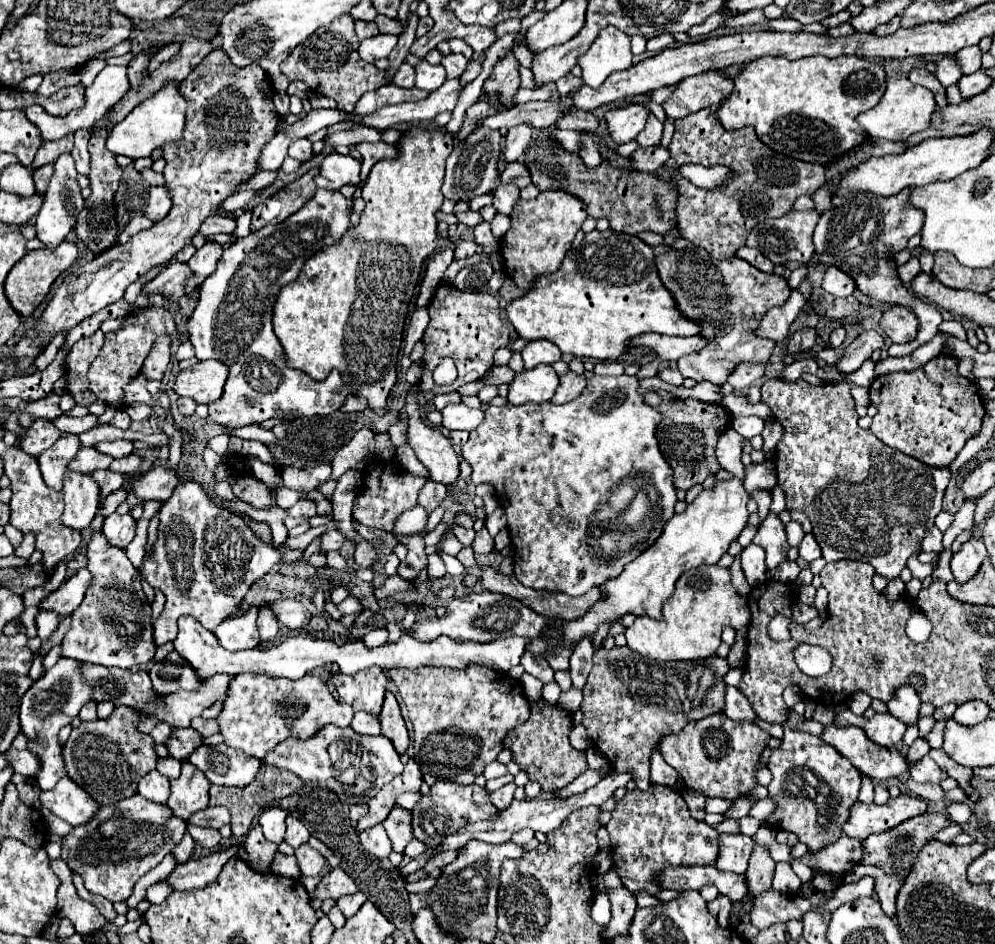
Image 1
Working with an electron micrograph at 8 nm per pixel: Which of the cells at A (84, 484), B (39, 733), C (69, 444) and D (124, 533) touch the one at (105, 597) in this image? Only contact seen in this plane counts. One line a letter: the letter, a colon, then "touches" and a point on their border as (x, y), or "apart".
A: touches (93, 518)
B: touches (71, 658)
C: apart
D: touches (105, 537)

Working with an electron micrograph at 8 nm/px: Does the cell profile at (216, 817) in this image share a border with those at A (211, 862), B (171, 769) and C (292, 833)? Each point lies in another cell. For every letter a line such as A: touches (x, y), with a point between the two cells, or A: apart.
A: apart
B: apart
C: apart

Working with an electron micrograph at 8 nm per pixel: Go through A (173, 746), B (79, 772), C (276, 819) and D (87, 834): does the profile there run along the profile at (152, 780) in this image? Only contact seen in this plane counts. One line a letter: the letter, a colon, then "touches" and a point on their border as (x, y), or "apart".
A: apart
B: touches (142, 777)
C: apart
D: touches (149, 799)

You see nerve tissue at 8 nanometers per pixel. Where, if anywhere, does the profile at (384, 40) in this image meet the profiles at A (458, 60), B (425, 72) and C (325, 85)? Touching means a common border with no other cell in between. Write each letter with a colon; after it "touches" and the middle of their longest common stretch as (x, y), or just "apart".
A: apart
B: apart
C: touches (361, 57)

